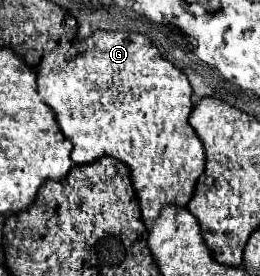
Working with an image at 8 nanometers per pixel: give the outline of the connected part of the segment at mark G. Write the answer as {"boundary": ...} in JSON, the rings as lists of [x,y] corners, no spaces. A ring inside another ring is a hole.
{"boundary":[[[94,31],[90,37],[78,41],[70,41],[70,43],[58,43],[54,49],[48,47],[42,55],[42,61],[38,63],[38,75],[36,75],[36,83],[38,83],[38,93],[40,97],[44,99],[46,105],[50,105],[56,113],[56,121],[62,129],[62,133],[72,141],[74,149],[72,149],[72,161],[78,163],[78,165],[84,165],[84,163],[92,163],[96,161],[98,157],[114,157],[114,159],[120,159],[124,161],[128,167],[130,167],[130,173],[132,173],[132,183],[134,183],[134,189],[136,189],[136,197],[138,197],[138,203],[140,203],[140,209],[142,209],[142,217],[144,221],[154,221],[160,213],[160,209],[164,205],[188,205],[192,193],[194,193],[194,185],[198,181],[198,177],[204,173],[204,147],[202,147],[202,141],[198,139],[196,131],[188,125],[188,115],[192,111],[192,87],[190,87],[190,81],[188,77],[176,67],[172,65],[170,61],[166,61],[160,51],[144,37],[144,35],[134,35],[134,33],[118,33],[118,31]]]}

